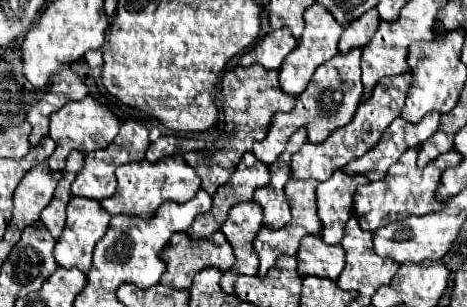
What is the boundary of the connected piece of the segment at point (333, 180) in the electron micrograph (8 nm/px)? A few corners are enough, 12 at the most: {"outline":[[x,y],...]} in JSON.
{"outline":[[334,171],[318,183],[316,201],[322,231],[338,245],[352,217],[358,175]]}

